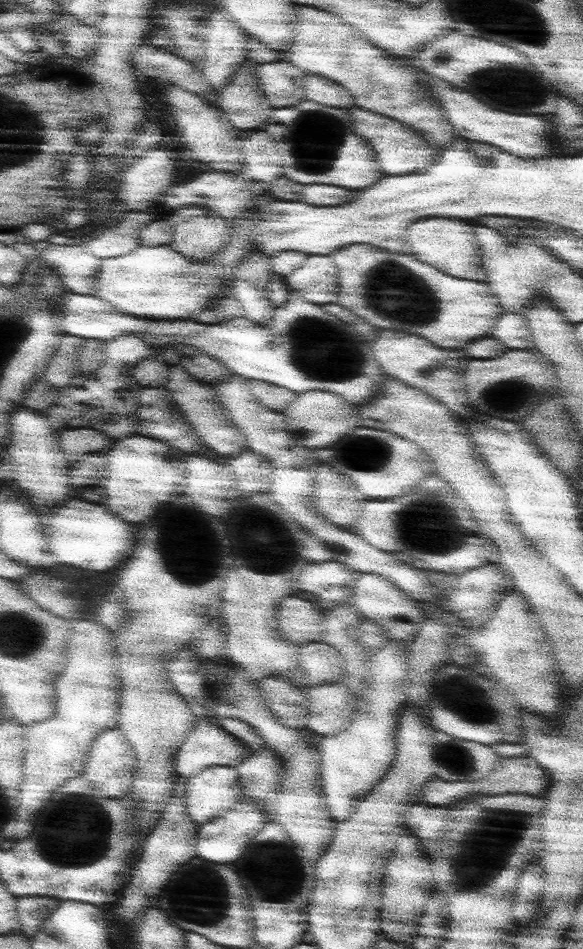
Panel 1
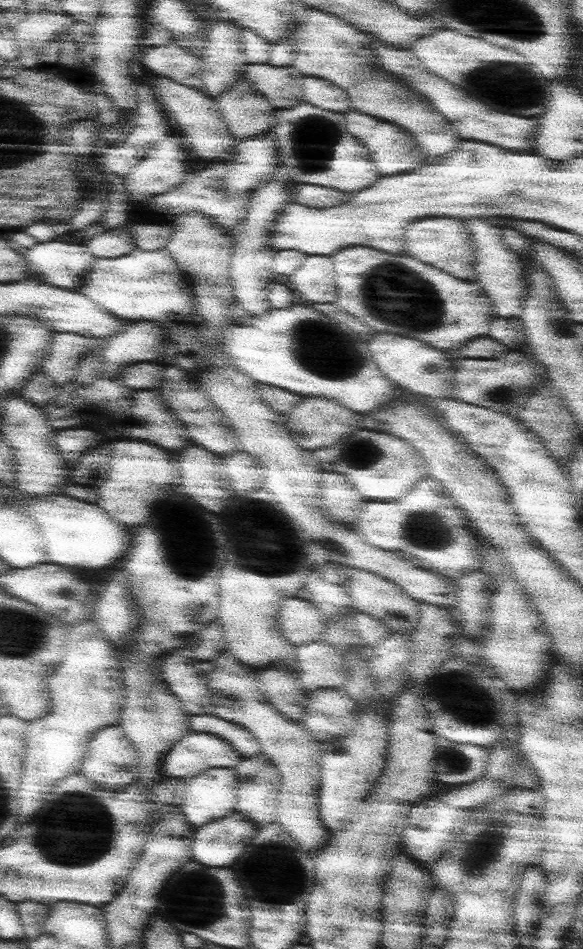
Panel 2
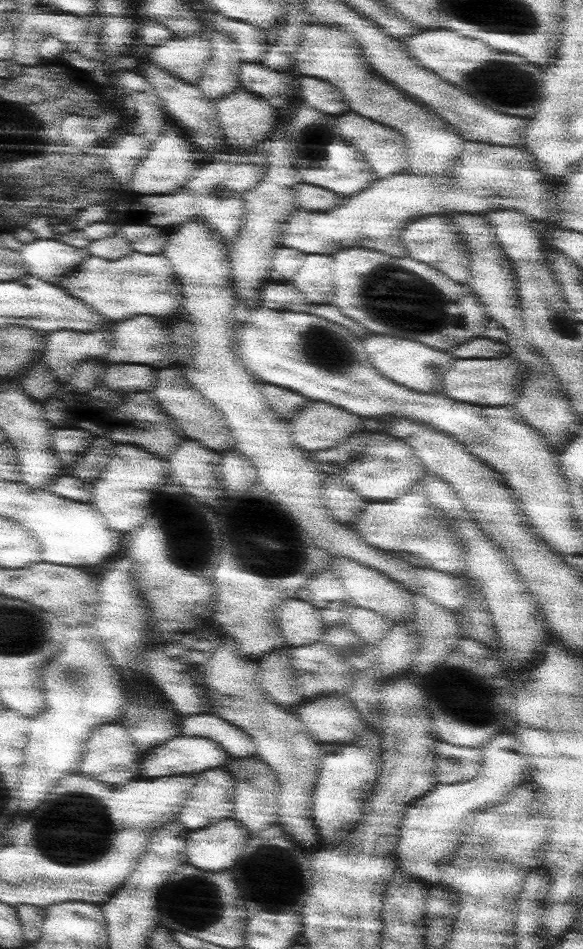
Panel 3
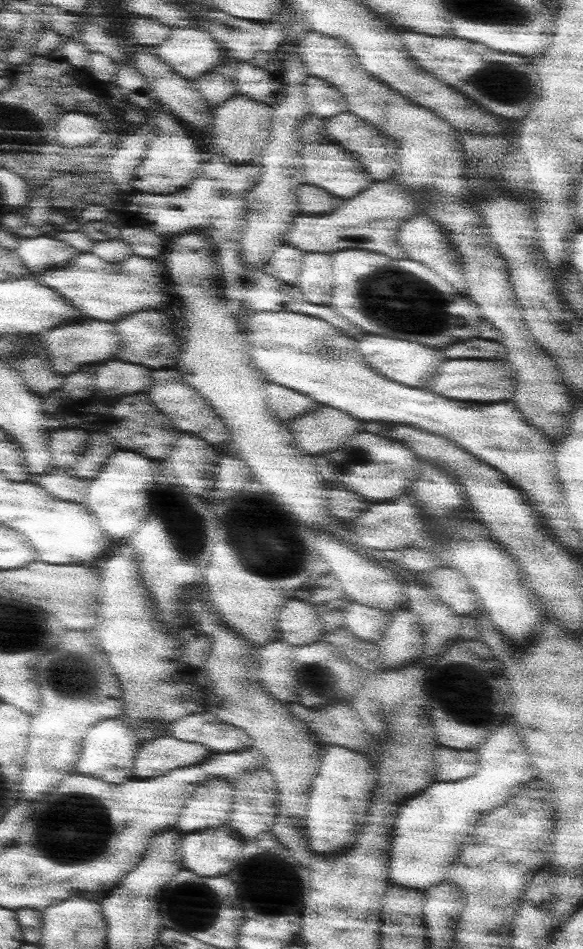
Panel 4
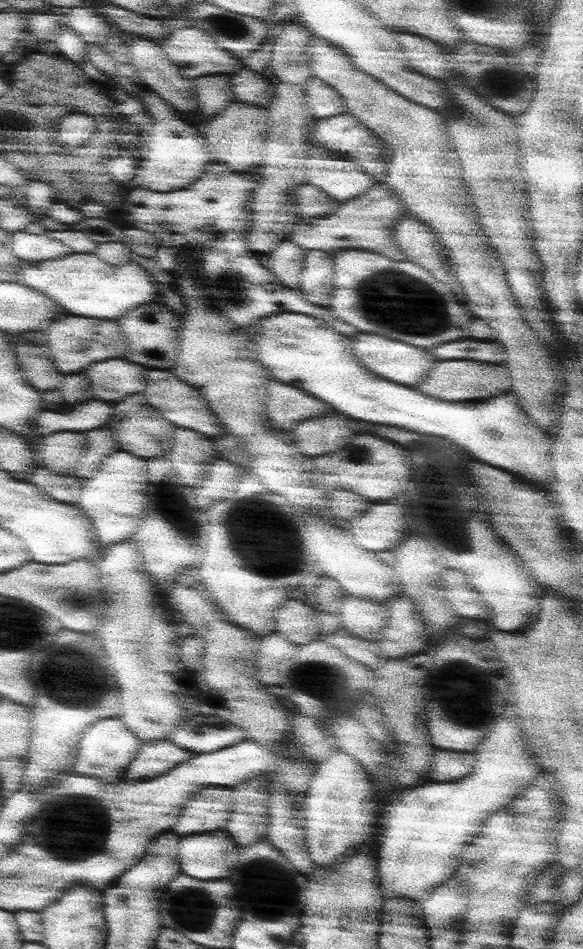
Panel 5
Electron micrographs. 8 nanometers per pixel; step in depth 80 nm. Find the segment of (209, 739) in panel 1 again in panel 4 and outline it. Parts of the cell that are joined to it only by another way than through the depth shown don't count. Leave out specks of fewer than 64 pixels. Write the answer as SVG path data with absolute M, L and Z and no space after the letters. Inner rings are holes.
M167 736L145 741L134 762L138 778L156 778L170 770L204 762L214 751L195 742Z

